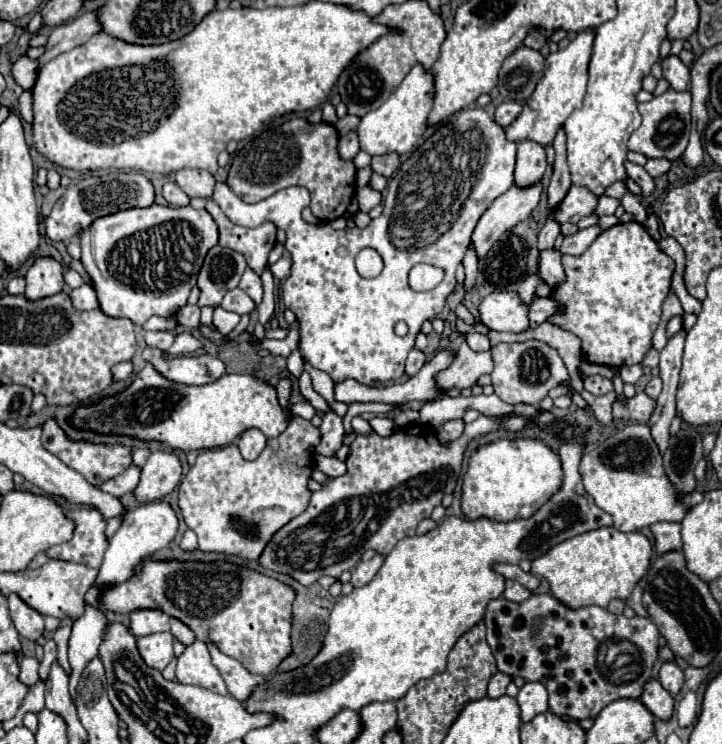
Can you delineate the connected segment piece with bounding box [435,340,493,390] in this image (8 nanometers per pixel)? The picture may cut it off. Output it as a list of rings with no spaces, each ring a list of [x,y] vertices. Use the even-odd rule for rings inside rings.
[[[463,340],[455,360],[449,364],[449,368],[441,370],[435,376],[435,382],[439,390],[451,390],[451,388],[463,390],[463,388],[469,388],[479,376],[491,374],[491,370],[493,370],[491,354],[473,352],[469,344]]]

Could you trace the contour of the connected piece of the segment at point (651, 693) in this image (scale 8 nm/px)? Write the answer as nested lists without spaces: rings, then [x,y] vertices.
[[[649,680],[643,686],[641,702],[651,710],[655,718],[669,720],[673,714],[673,696],[657,680]]]

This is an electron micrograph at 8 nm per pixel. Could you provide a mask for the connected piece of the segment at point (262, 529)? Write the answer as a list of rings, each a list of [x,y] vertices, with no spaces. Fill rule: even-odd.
[[[279,378],[277,396],[281,408],[289,414],[289,424],[277,438],[267,438],[267,446],[259,458],[245,460],[235,444],[211,448],[197,456],[189,474],[181,480],[179,506],[183,520],[197,534],[199,550],[203,552],[225,552],[257,560],[275,532],[309,504],[311,490],[307,482],[313,472],[309,448],[319,444],[319,430],[309,420],[289,412],[289,378]]]

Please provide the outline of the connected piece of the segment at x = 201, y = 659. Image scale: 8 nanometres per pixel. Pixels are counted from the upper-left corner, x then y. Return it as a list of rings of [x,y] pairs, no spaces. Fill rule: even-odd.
[[[195,640],[177,658],[177,680],[181,684],[203,686],[217,694],[229,694],[219,670],[211,662],[211,654],[205,642]]]

